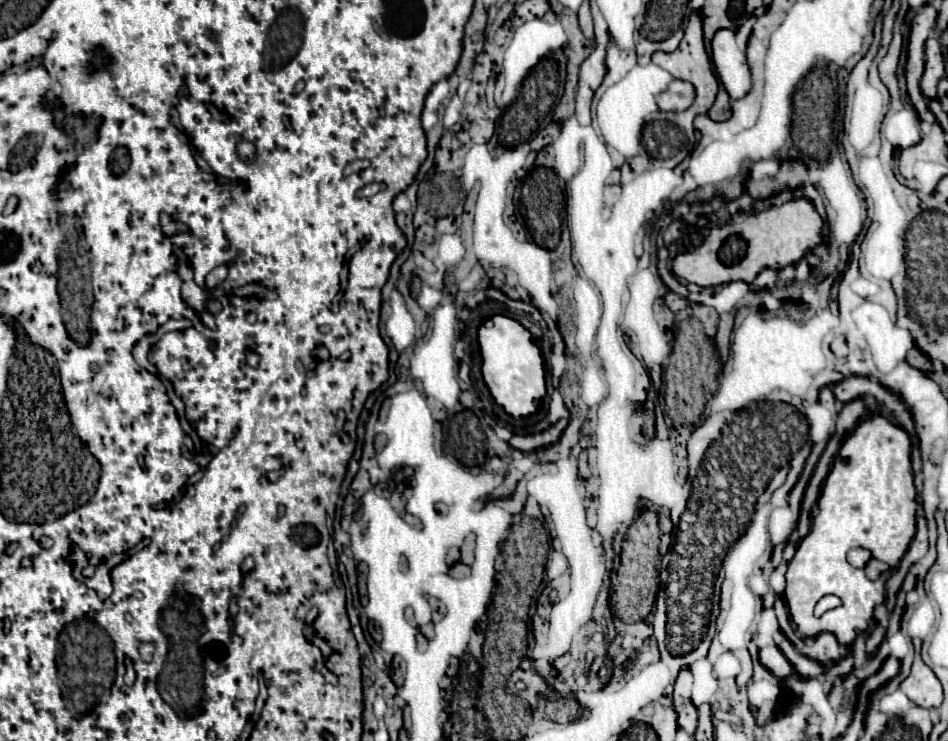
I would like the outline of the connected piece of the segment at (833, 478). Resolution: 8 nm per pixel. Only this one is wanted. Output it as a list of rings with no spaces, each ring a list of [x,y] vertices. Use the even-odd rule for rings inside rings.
[[[869,414],[843,438],[843,444],[821,488],[821,496],[817,502],[819,514],[813,518],[811,530],[801,540],[787,570],[787,588],[783,596],[785,596],[793,622],[805,636],[817,636],[817,632],[833,632],[841,644],[851,644],[857,632],[867,630],[867,622],[873,616],[873,608],[883,602],[885,580],[889,572],[879,574],[877,580],[869,580],[863,570],[853,568],[847,562],[847,552],[849,548],[855,548],[855,546],[867,548],[873,554],[873,558],[889,564],[889,570],[893,570],[899,564],[901,556],[905,554],[911,538],[915,536],[915,510],[917,510],[917,492],[913,486],[909,448],[911,448],[909,434],[883,414]],[[827,594],[841,598],[841,606],[817,618],[813,614],[813,608]]]

